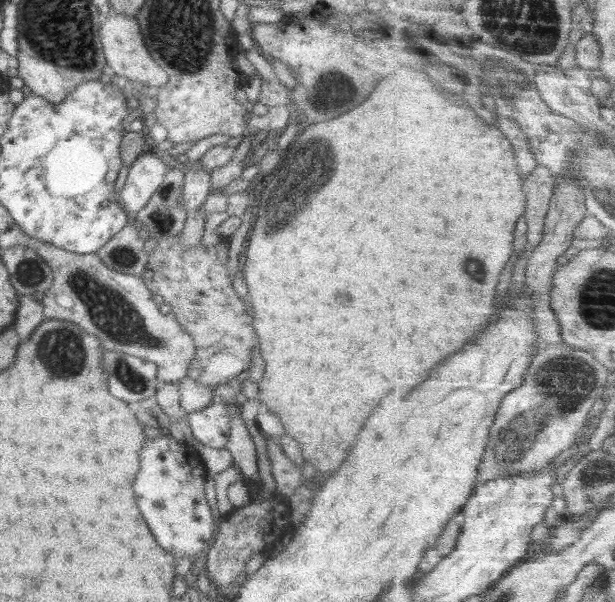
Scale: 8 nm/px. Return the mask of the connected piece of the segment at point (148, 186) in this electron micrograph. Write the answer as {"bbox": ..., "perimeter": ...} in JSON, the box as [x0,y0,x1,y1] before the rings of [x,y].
{"bbox":[120,148,167,215],"perimeter":[[[149,148],[129,167],[120,203],[128,215],[138,213],[160,187],[167,172],[166,158]]]}

